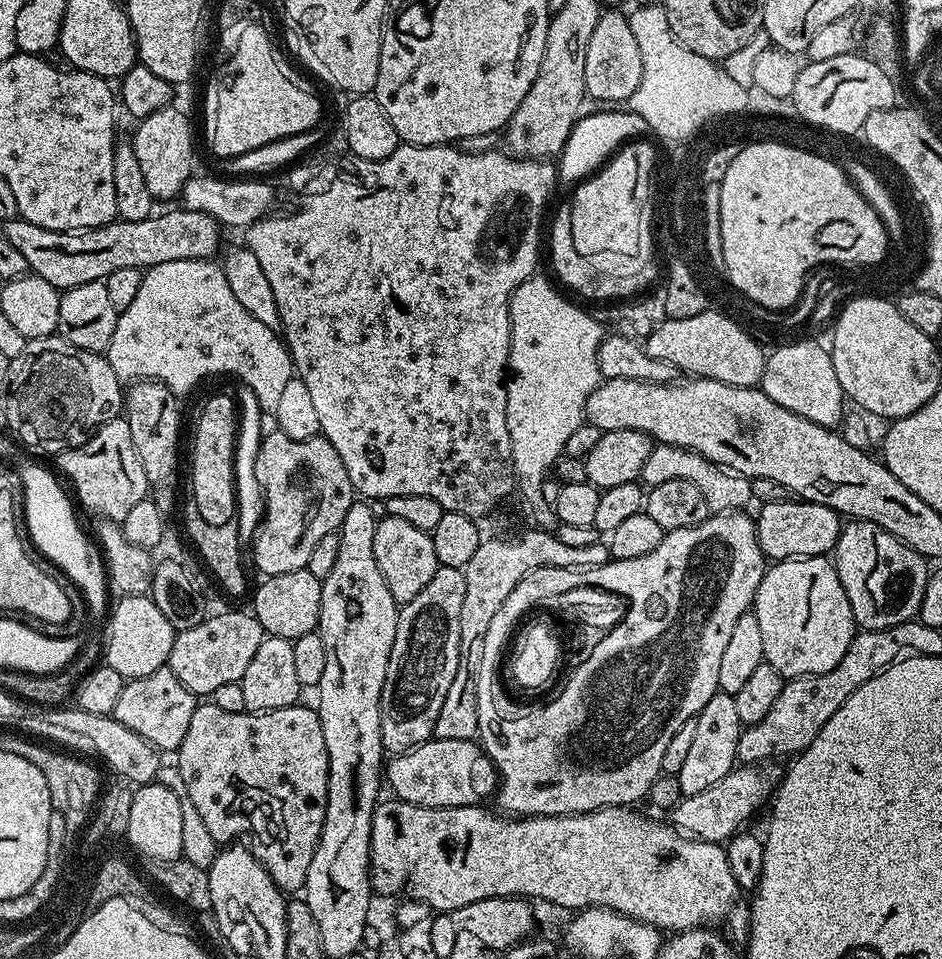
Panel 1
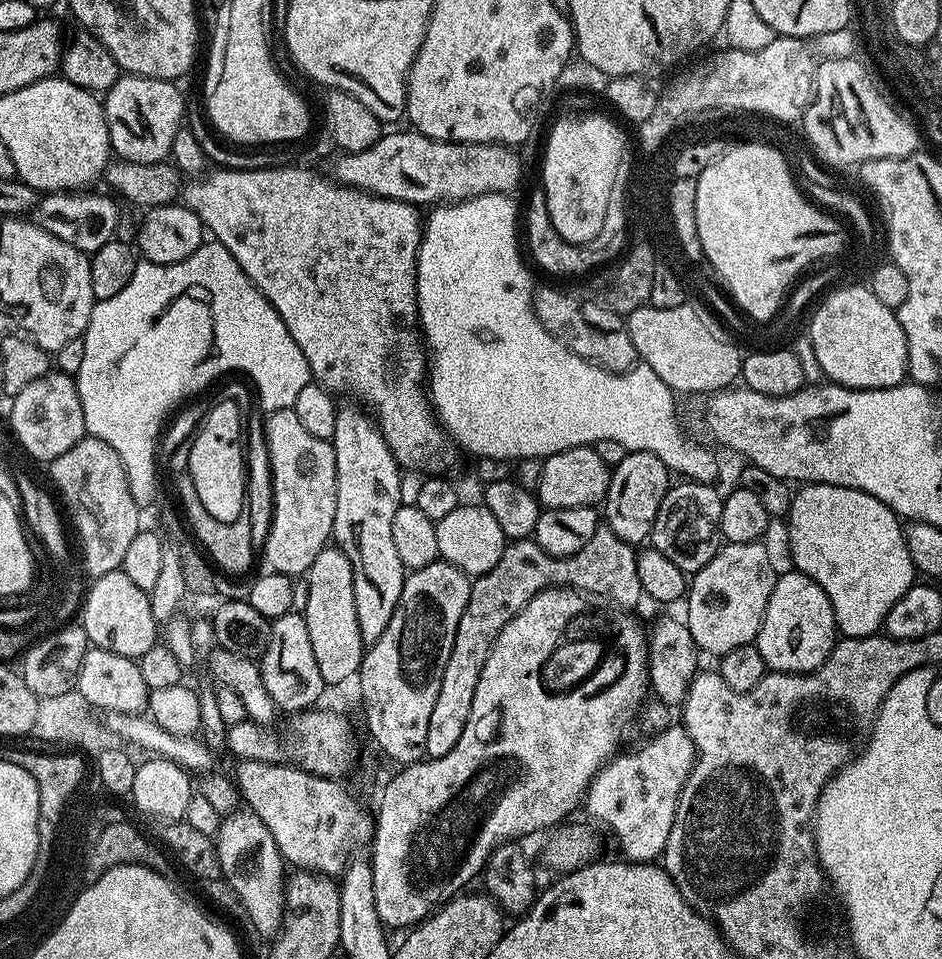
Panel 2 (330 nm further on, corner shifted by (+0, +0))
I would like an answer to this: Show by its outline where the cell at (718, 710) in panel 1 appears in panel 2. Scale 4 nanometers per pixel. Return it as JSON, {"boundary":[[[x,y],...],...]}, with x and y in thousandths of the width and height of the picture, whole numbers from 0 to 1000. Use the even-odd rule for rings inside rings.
{"boundary":[[[714,757],[707,761],[707,765],[685,771],[683,775],[680,780],[675,780],[672,784],[659,783],[651,788],[645,798],[628,812],[624,828],[618,835],[619,842],[624,842],[625,849],[634,855],[632,858],[638,864],[646,863],[654,871],[654,876],[658,879],[657,892],[672,901],[696,899],[704,894],[705,883],[711,874],[711,861],[715,861],[720,832],[728,820],[728,811],[732,811],[732,803],[739,794],[739,779],[730,762],[724,757]]]}

